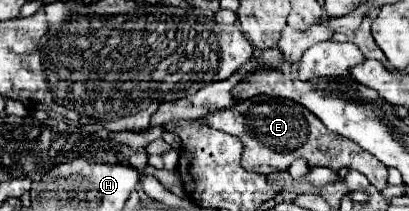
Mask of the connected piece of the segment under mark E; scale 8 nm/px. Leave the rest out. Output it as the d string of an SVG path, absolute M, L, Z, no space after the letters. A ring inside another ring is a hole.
M258 95L254 99L240 101L230 109L214 111L212 115L204 117L204 123L224 133L230 133L242 141L242 167L246 171L264 175L288 171L294 159L304 157L310 163L310 167L328 167L332 171L346 167L360 171L380 191L388 185L388 169L380 161L376 161L374 155L368 155L362 147L356 147L356 143L352 143L350 139L344 139L342 135L328 131L314 113L290 99Z

